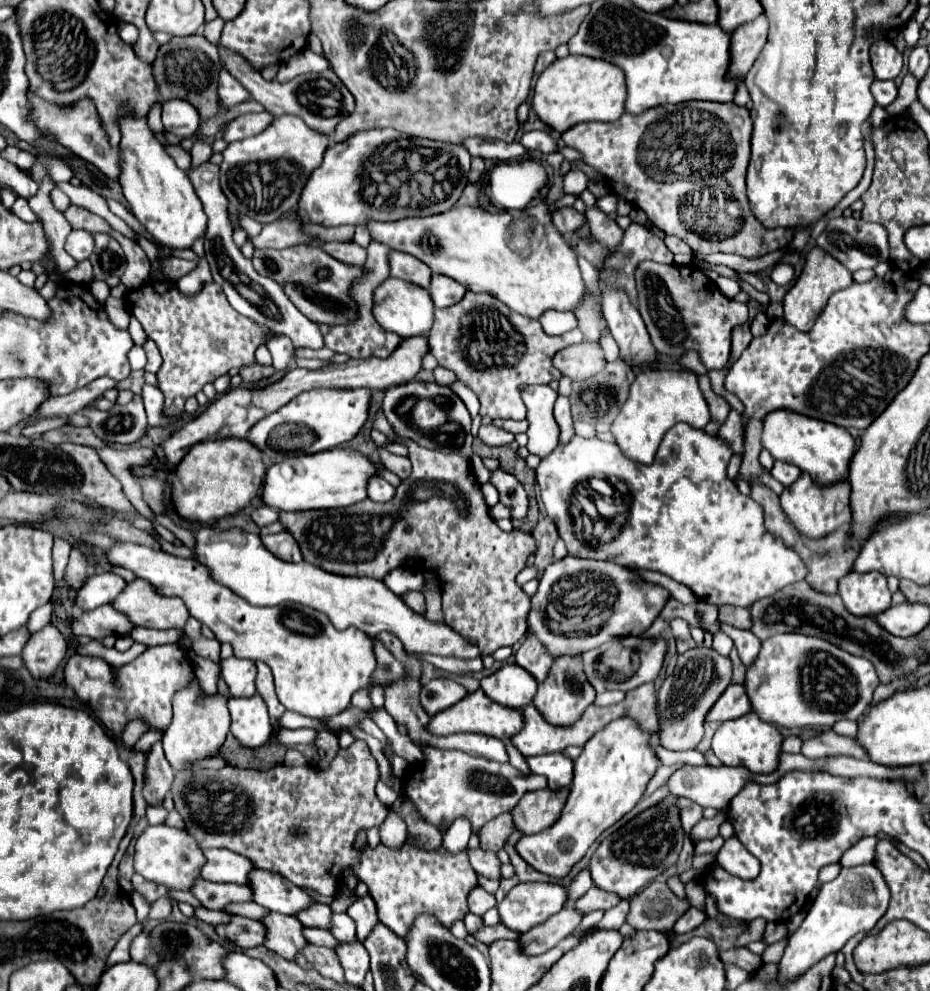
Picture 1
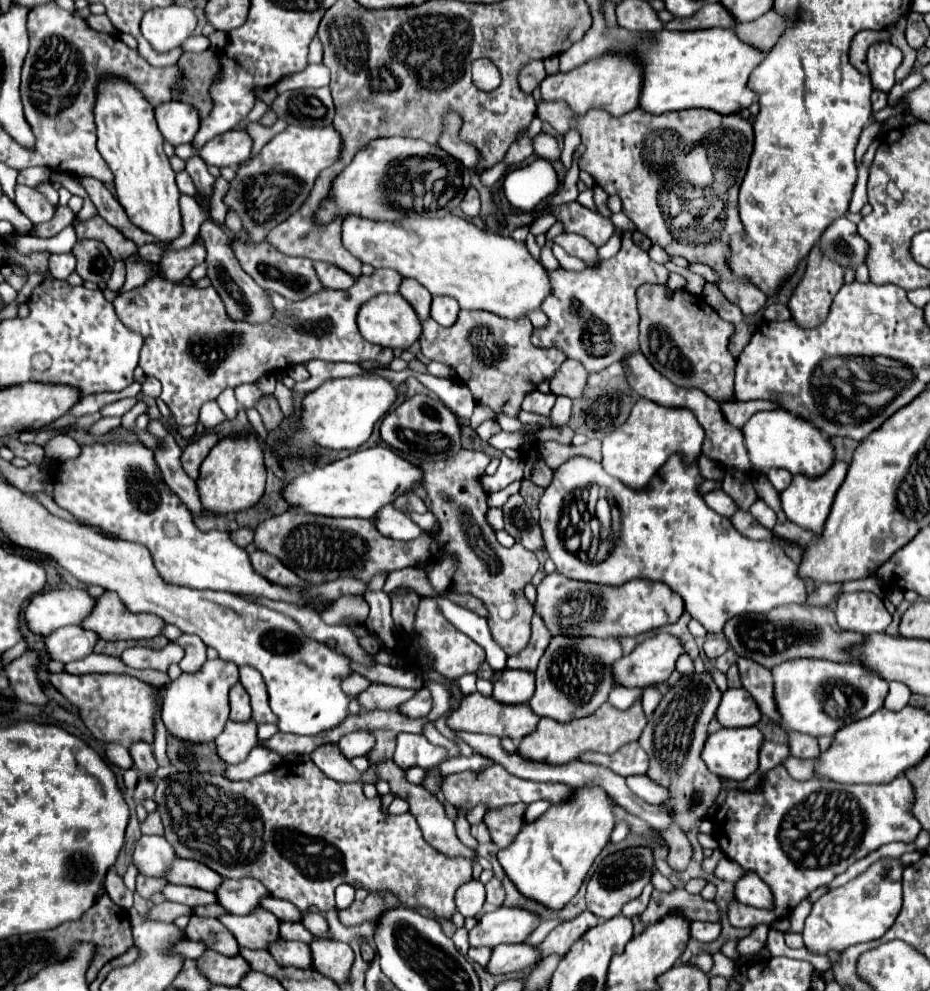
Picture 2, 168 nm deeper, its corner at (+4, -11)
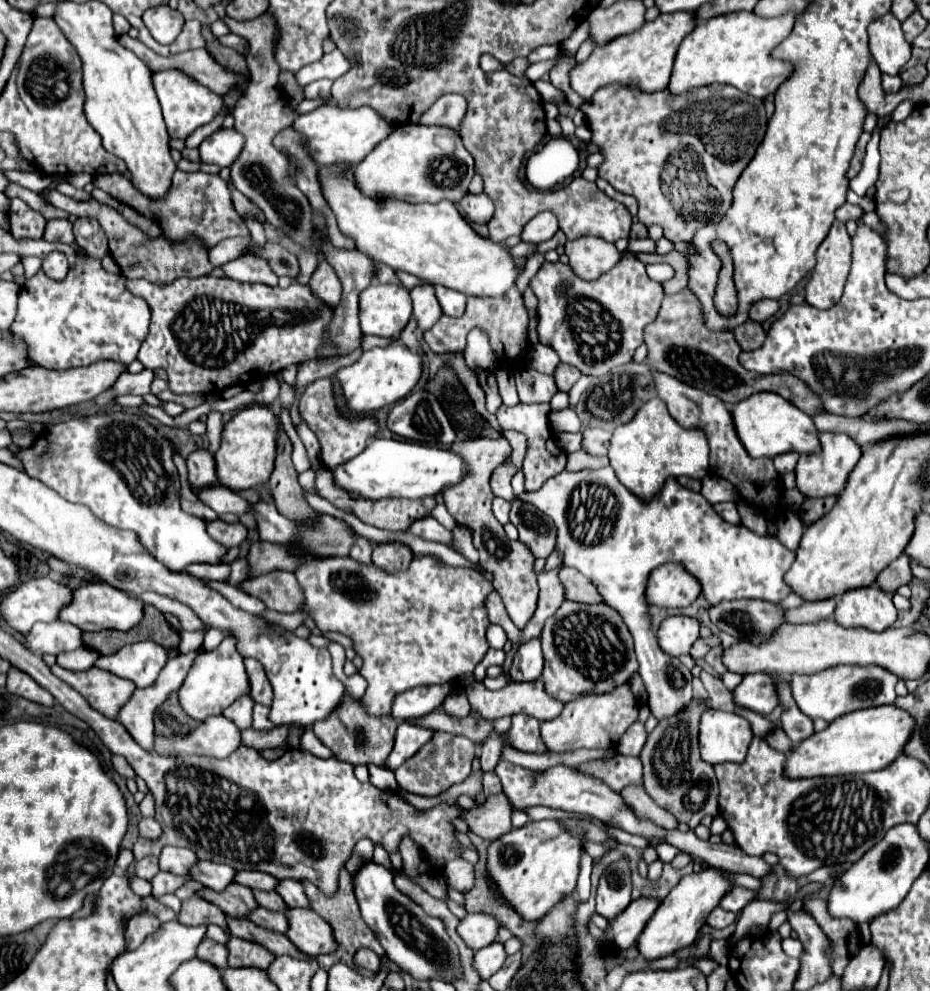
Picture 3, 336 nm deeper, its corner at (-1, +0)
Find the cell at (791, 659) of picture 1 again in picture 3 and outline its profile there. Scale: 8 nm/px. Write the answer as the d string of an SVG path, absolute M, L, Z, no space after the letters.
M837 665L813 675L791 675L791 689L793 689L793 699L797 707L811 719L825 719L831 723L833 719L865 709L865 707L877 707L877 705L889 705L895 701L895 685L899 677L893 675L891 671L885 671L883 667L877 665Z

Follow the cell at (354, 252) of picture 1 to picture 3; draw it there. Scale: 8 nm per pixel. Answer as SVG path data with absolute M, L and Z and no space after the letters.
M321 261L309 281L309 289L313 291L313 295L325 303L325 305L331 305L335 307L337 301L341 299L341 283L339 283L339 277L335 275L333 267L325 261Z

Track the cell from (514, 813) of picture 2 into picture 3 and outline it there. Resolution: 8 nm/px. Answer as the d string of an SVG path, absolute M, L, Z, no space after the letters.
M501 793L489 795L481 807L461 809L461 819L467 823L469 831L487 841L493 841L511 831L511 813L511 805Z

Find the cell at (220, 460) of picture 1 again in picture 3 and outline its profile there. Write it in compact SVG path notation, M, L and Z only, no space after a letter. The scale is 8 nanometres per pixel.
M255 403L251 407L245 407L239 411L229 423L223 427L223 441L215 455L217 465L217 477L219 483L233 489L243 491L251 487L267 485L269 475L275 467L275 455L277 455L277 415L271 411L269 405Z

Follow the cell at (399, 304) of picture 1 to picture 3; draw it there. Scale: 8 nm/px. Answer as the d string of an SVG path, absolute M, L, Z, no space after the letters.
M373 283L359 295L359 323L363 335L397 337L411 319L409 291L399 285Z

